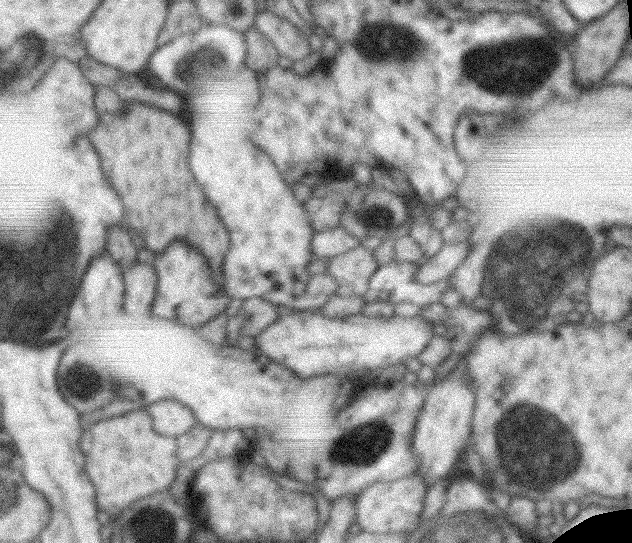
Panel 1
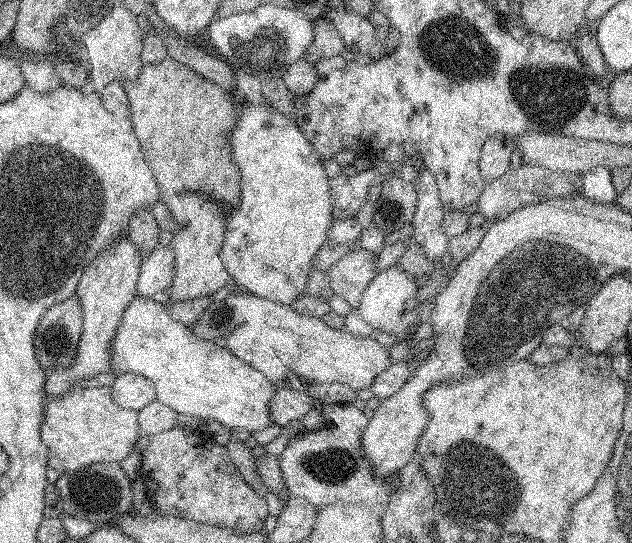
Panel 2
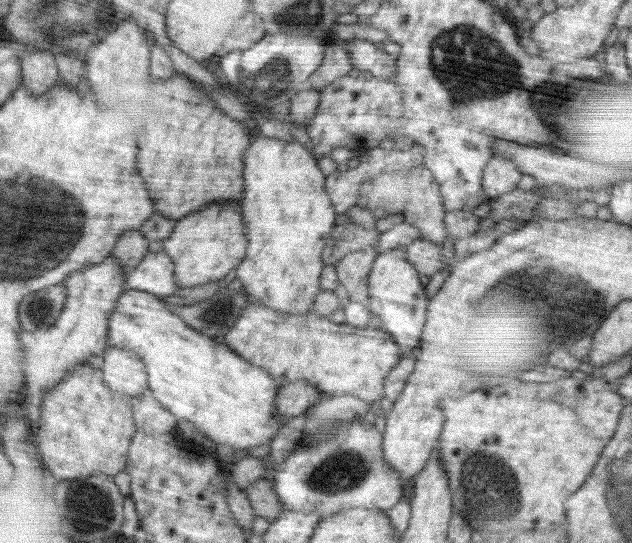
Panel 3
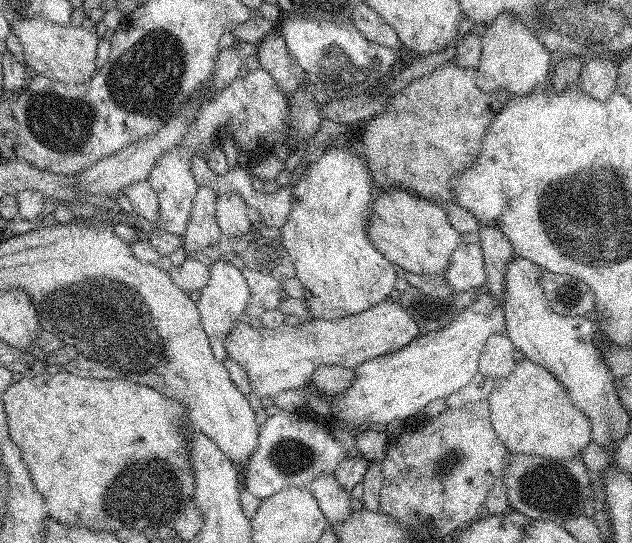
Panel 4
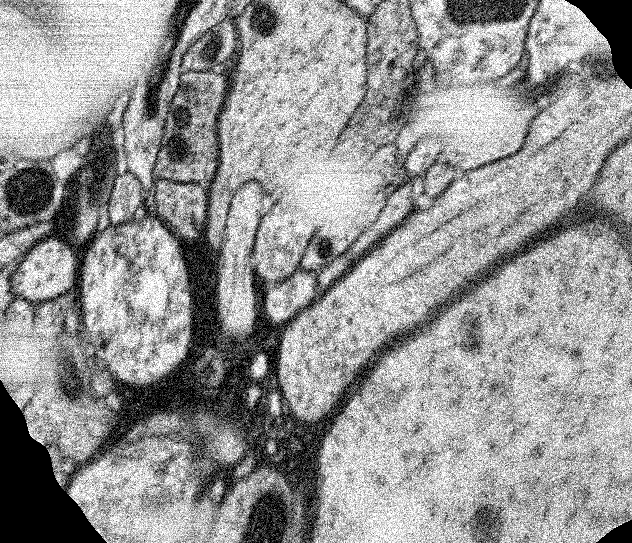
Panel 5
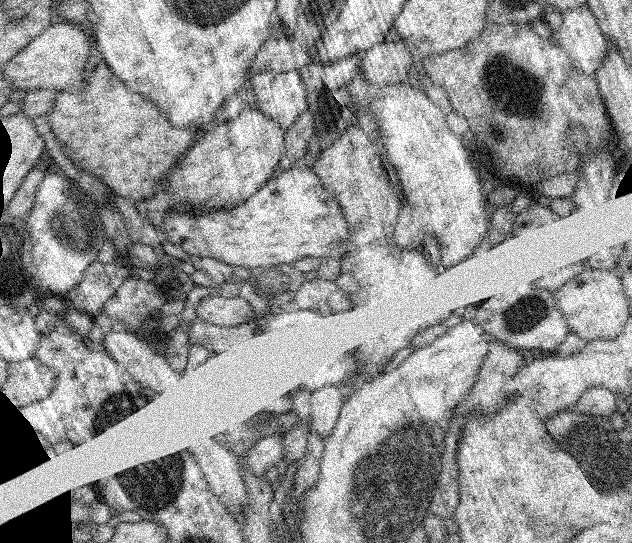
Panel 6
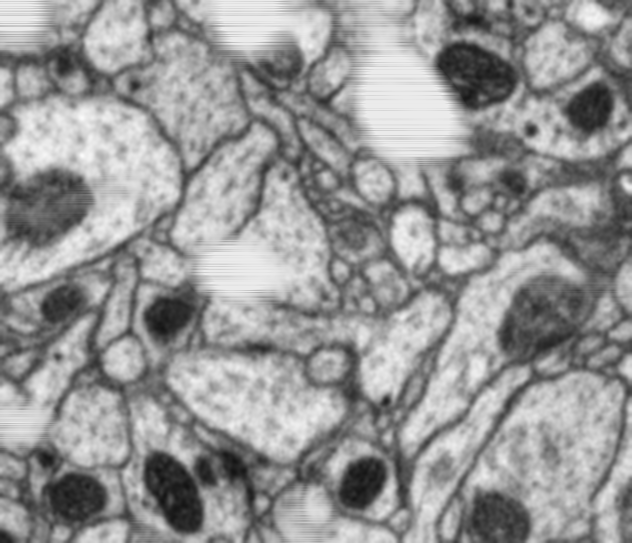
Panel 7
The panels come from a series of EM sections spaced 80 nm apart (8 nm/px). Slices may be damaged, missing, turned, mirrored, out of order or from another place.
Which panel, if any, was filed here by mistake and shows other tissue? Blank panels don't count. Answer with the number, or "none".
5

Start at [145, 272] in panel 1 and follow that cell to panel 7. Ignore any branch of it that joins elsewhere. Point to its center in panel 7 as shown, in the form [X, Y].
[162, 264]

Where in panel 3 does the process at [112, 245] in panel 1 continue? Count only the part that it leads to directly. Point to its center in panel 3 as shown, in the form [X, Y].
[131, 248]

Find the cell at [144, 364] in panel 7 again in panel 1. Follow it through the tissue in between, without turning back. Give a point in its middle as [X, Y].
[170, 419]

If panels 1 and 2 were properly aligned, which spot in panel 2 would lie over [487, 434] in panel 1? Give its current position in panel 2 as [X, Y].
[426, 461]

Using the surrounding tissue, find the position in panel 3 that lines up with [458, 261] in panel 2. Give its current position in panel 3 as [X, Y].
[457, 261]

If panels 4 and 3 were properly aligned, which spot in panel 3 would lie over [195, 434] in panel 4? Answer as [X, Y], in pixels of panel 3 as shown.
[447, 437]

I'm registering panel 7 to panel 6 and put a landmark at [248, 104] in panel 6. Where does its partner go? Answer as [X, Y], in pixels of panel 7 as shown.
[161, 232]

